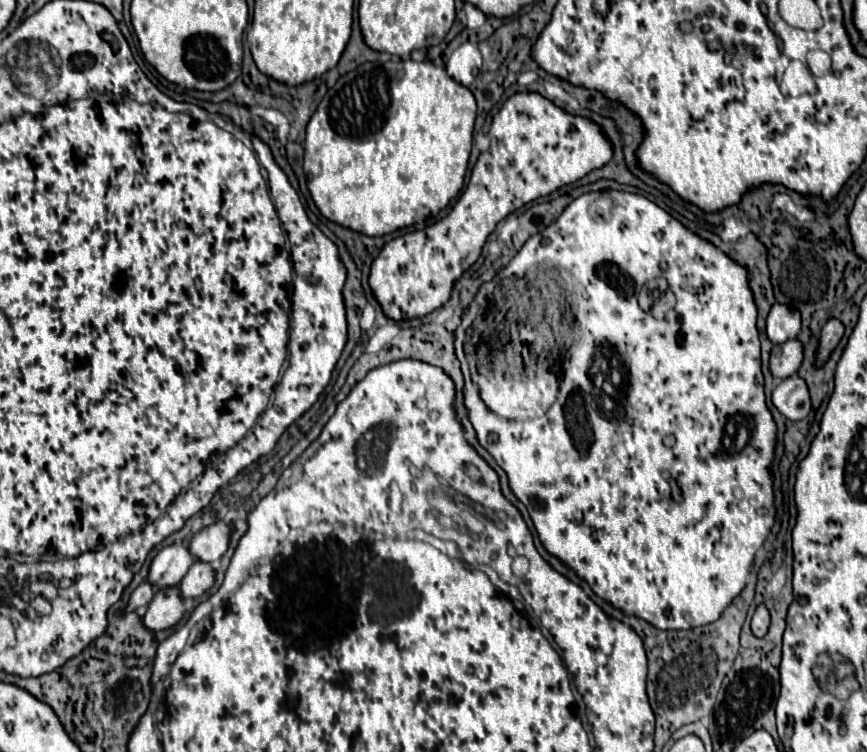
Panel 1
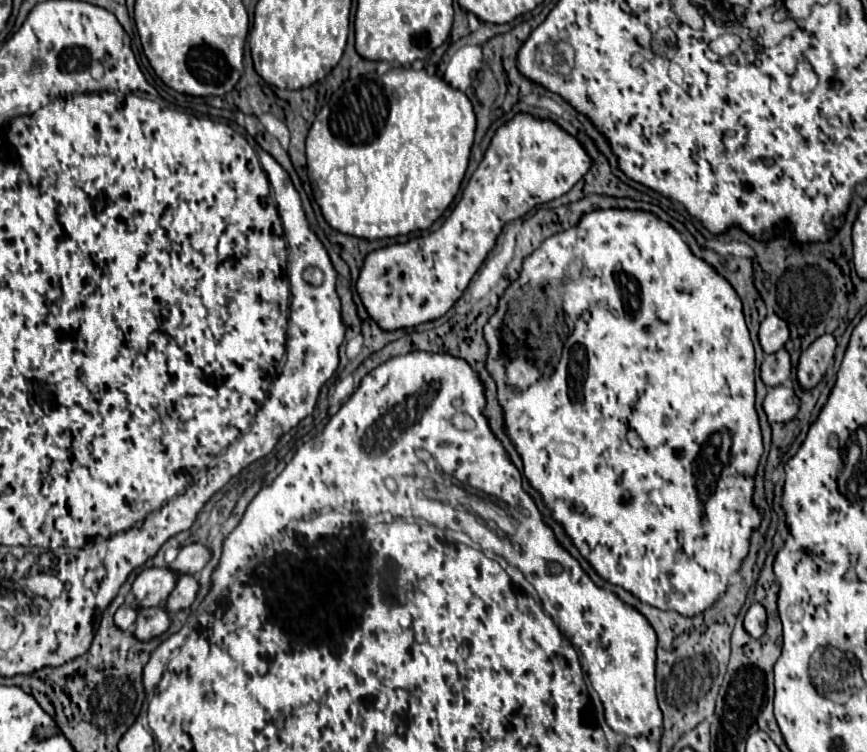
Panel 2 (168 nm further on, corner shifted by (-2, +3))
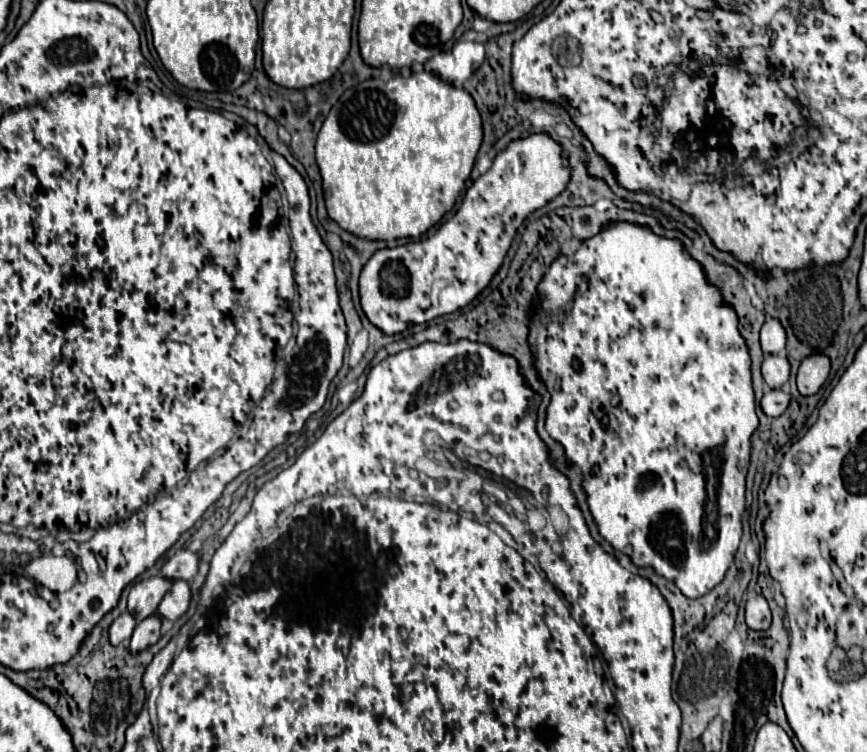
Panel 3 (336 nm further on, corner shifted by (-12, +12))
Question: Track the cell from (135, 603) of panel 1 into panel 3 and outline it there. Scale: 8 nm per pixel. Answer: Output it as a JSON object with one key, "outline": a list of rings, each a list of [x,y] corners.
{"outline":[[[122,613],[108,629],[108,635],[110,635],[110,643],[116,647],[116,645],[124,645],[132,631],[136,627],[136,621],[132,621],[132,615],[130,613]]]}

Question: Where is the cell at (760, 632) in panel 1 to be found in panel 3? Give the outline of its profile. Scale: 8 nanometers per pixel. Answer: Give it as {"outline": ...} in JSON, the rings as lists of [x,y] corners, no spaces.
{"outline":[[[754,595],[746,601],[746,625],[754,631],[766,631],[770,627],[770,607],[762,595]]]}

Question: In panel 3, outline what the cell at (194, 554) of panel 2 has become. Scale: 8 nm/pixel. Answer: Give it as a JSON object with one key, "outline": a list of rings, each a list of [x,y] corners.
{"outline":[[[182,549],[176,555],[172,555],[162,565],[162,571],[160,571],[160,575],[170,581],[176,581],[176,579],[192,581],[196,573],[198,573],[198,555],[192,553],[190,549]]]}

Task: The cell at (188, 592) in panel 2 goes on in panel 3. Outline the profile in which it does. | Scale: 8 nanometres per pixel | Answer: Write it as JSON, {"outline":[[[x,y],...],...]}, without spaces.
{"outline":[[[174,581],[170,591],[162,597],[156,613],[162,619],[176,621],[178,617],[182,617],[186,613],[188,605],[190,605],[190,587],[188,587],[188,583],[186,581]]]}

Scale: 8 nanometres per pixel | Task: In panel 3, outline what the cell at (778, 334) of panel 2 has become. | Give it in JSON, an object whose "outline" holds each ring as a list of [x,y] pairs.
{"outline":[[[766,319],[766,323],[762,325],[762,331],[760,331],[762,351],[770,353],[770,355],[780,355],[780,353],[784,353],[784,345],[786,345],[786,333],[784,333],[780,321]]]}

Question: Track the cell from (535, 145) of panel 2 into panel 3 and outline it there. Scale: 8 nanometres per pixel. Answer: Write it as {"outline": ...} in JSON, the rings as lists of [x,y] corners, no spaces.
{"outline":[[[538,133],[526,139],[512,141],[502,153],[498,153],[488,173],[480,175],[466,191],[464,201],[456,211],[454,219],[448,219],[448,223],[444,223],[432,237],[418,243],[412,241],[394,249],[380,249],[370,257],[360,275],[360,305],[368,321],[384,335],[396,335],[412,325],[432,321],[440,315],[454,313],[456,309],[468,305],[482,289],[488,287],[488,283],[500,269],[522,221],[532,211],[544,207],[548,201],[560,195],[568,185],[568,179],[570,169],[562,161],[562,149],[548,135]]]}

